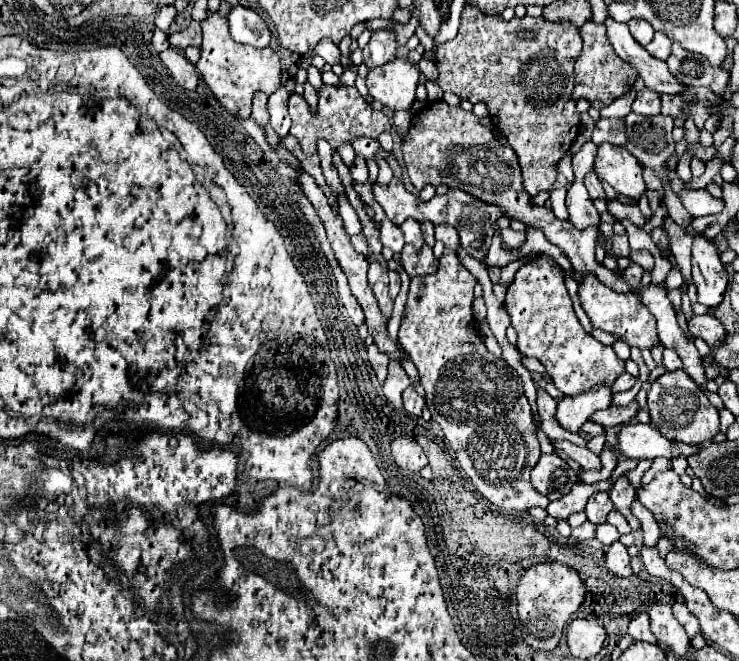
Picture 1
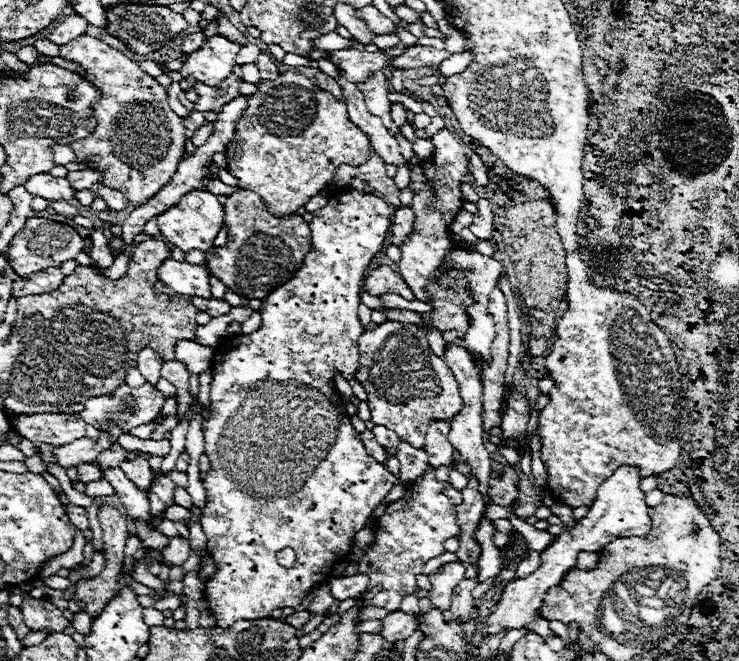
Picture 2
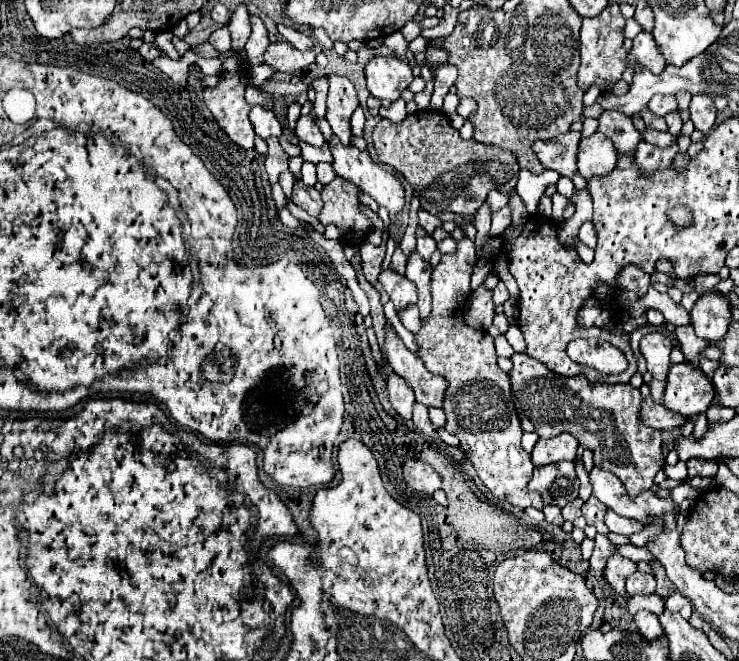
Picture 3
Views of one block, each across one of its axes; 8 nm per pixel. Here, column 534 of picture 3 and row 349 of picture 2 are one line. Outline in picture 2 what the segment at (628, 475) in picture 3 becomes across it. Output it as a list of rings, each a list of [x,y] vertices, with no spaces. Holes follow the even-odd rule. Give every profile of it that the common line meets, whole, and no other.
[[[388,320],[374,330],[366,330],[358,342],[360,370],[356,380],[368,392],[372,422],[396,432],[400,440],[420,450],[424,448],[428,424],[432,420],[452,420],[464,406],[452,372],[446,368],[444,360],[438,358],[444,354],[444,344],[446,342],[438,330],[424,332],[416,324],[402,324],[394,320]]]

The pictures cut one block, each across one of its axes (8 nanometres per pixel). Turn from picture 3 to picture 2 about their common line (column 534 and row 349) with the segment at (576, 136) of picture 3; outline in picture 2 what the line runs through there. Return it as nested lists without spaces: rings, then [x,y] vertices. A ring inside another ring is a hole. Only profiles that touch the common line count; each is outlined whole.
[[[142,348],[136,368],[142,372],[148,384],[156,384],[162,370],[162,358],[158,358],[158,352],[154,352],[152,348]]]

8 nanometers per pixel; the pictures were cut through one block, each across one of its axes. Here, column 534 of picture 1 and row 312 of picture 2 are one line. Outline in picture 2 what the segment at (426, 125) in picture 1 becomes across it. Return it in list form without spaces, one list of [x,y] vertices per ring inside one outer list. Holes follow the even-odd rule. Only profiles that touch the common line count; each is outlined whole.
[[[192,296],[190,302],[196,306],[196,310],[202,310],[206,314],[210,314],[212,318],[228,314],[230,312],[230,304],[226,300],[218,300],[218,298],[210,298],[210,300],[202,300],[198,296]]]

